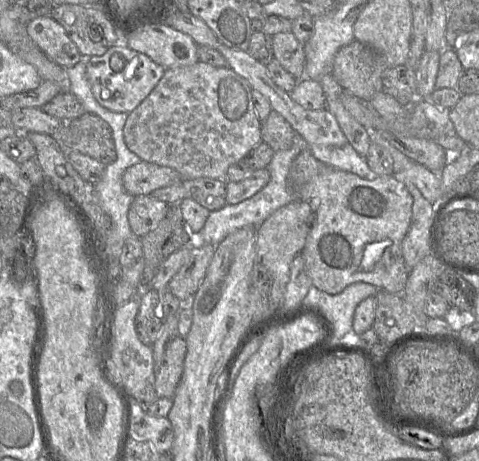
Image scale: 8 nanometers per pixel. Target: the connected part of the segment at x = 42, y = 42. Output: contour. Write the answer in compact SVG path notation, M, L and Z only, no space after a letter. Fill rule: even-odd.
M52 16L37 17L25 26L35 44L58 65L71 68L83 58L65 28Z

